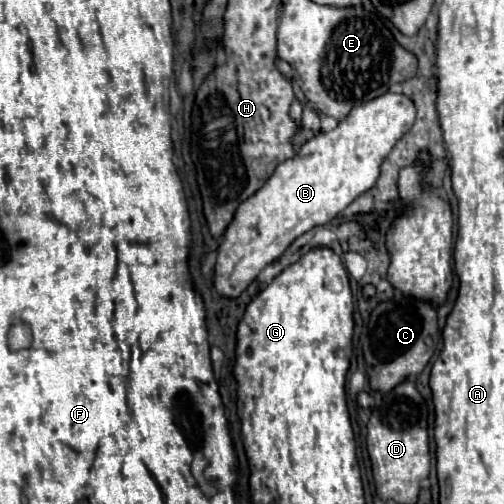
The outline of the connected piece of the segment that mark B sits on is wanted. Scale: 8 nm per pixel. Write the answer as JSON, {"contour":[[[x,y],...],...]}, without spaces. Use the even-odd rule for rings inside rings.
{"contour":[[[383,94],[371,102],[365,102],[349,112],[345,120],[331,132],[319,132],[311,140],[307,140],[295,158],[277,164],[275,172],[269,176],[265,186],[251,198],[239,204],[233,222],[227,226],[223,234],[223,242],[217,250],[215,262],[215,290],[223,298],[237,298],[247,286],[257,278],[257,274],[277,260],[285,248],[301,234],[311,230],[313,226],[321,226],[331,222],[339,212],[343,212],[357,196],[367,192],[379,178],[379,166],[383,158],[391,152],[397,140],[413,126],[415,122],[415,106],[403,94]]]}

